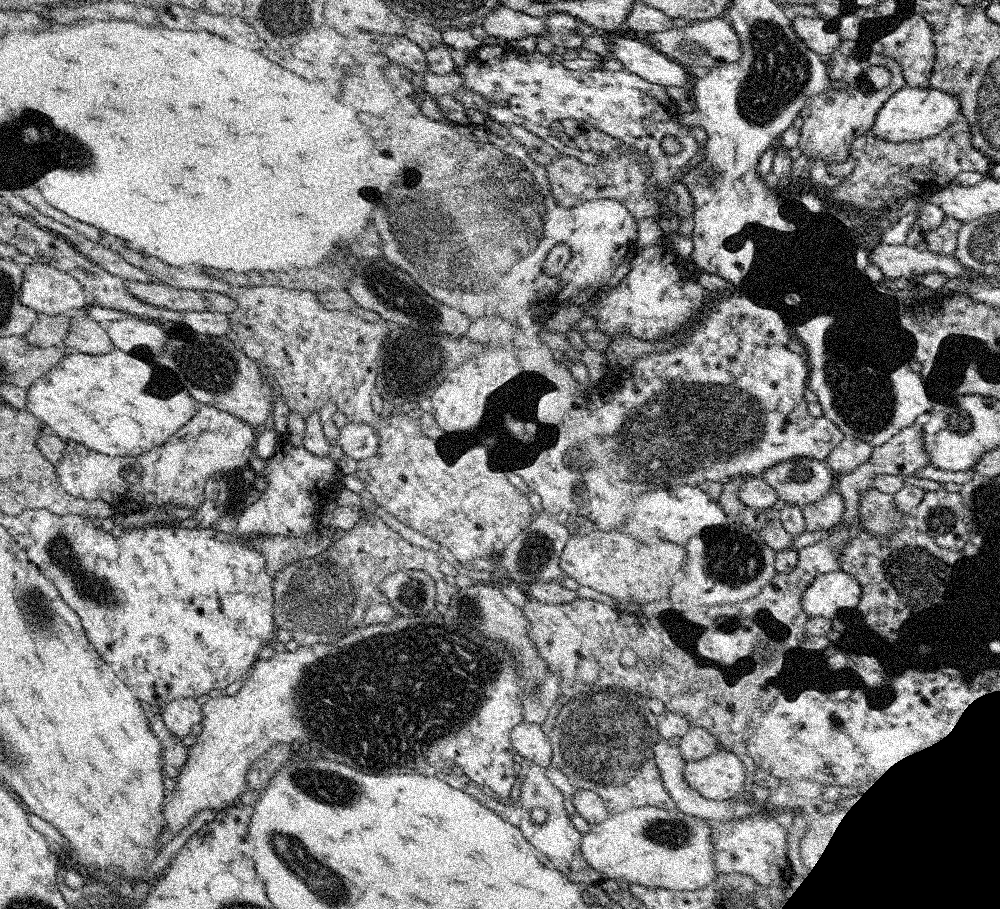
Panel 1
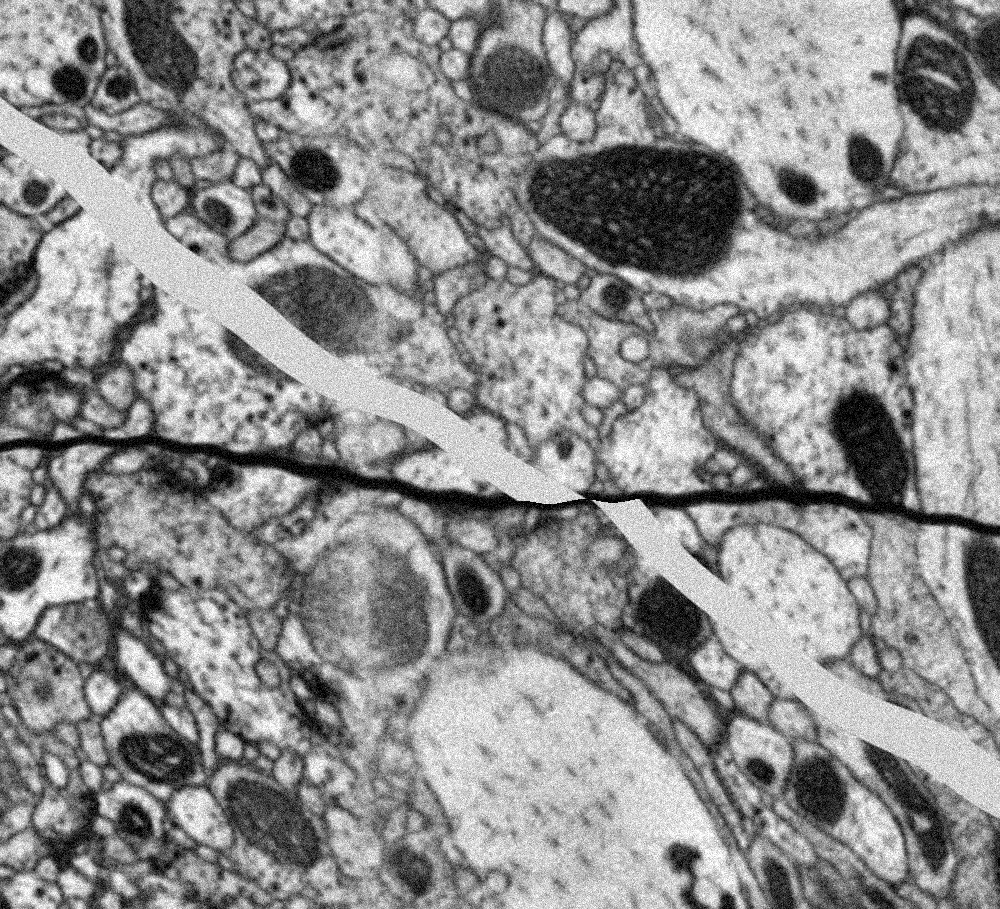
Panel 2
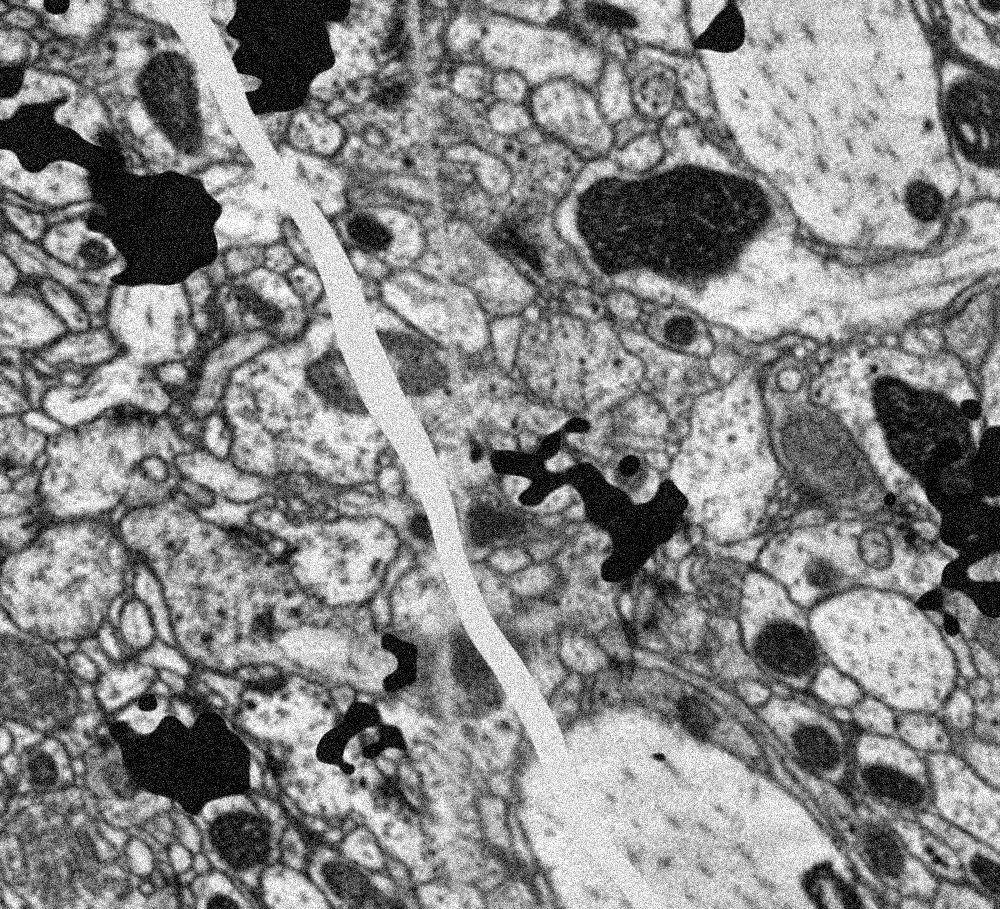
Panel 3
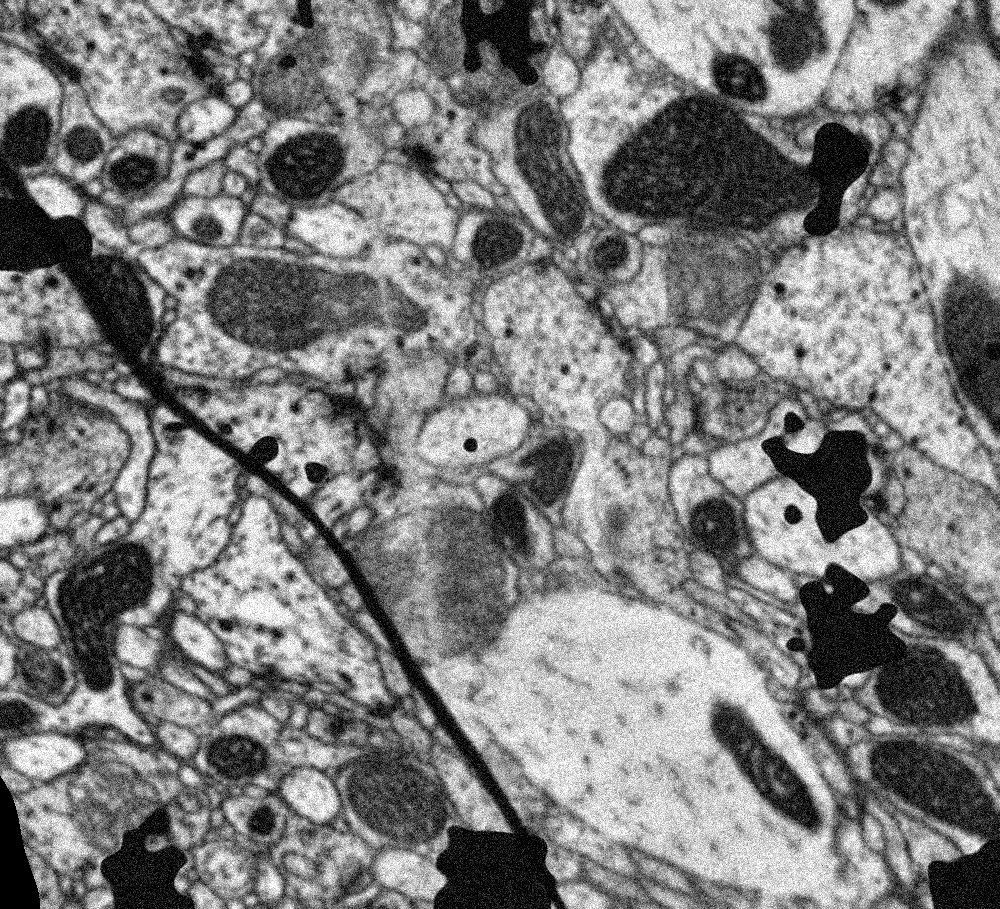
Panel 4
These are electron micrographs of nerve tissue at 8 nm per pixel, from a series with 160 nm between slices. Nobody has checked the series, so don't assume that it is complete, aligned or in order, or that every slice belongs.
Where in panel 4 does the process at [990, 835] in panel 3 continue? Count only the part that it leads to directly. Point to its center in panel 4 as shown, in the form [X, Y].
[938, 686]

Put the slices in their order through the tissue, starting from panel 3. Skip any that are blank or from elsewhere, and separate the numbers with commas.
3, 2, 1, 4

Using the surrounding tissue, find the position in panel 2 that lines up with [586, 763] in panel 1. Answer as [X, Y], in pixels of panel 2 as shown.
[545, 63]

